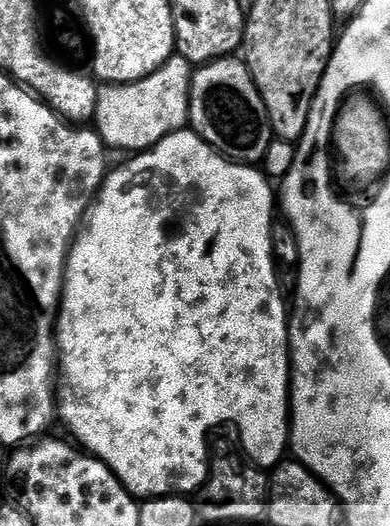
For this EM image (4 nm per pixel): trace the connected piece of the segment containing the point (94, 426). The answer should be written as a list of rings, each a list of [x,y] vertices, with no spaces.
[[[190,128],[177,130],[168,137],[161,139],[146,151],[132,156],[132,161],[124,163],[120,169],[112,168],[103,179],[103,186],[95,195],[95,200],[91,203],[91,208],[87,211],[87,216],[83,218],[79,231],[75,235],[75,240],[71,243],[71,249],[67,252],[67,269],[63,273],[63,296],[59,306],[57,318],[57,328],[55,331],[55,344],[57,346],[57,417],[61,422],[67,424],[67,429],[76,437],[74,440],[91,456],[103,461],[117,475],[119,482],[136,499],[150,499],[152,497],[169,497],[172,495],[191,495],[202,489],[207,481],[209,472],[209,456],[207,457],[207,432],[215,429],[218,425],[236,425],[239,428],[239,441],[243,444],[242,452],[258,468],[264,471],[274,470],[275,466],[284,460],[289,449],[291,440],[291,330],[289,328],[289,308],[287,301],[283,298],[283,289],[279,286],[279,277],[275,274],[277,262],[275,259],[275,242],[271,240],[271,230],[277,224],[277,193],[271,190],[271,185],[258,173],[256,166],[251,163],[240,163],[231,160],[230,157],[223,156],[210,145],[207,140],[200,137],[198,133]]]

